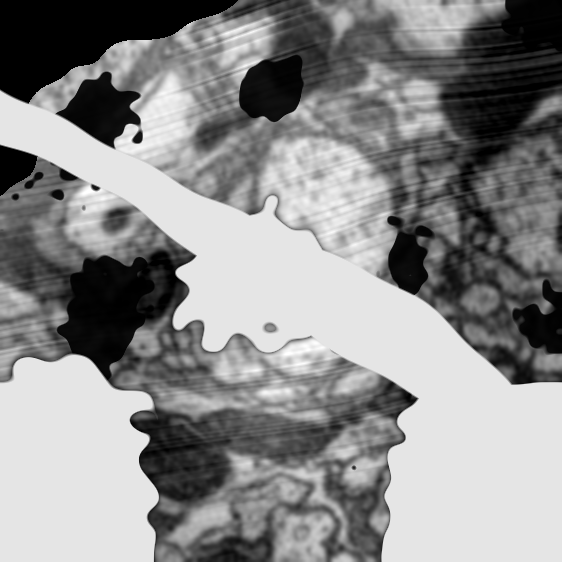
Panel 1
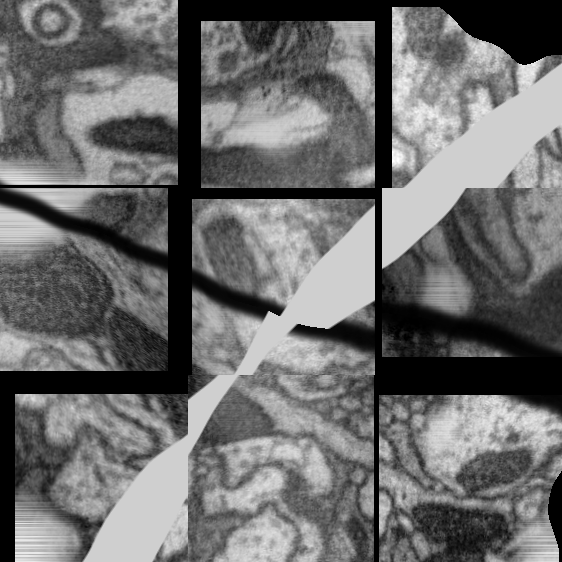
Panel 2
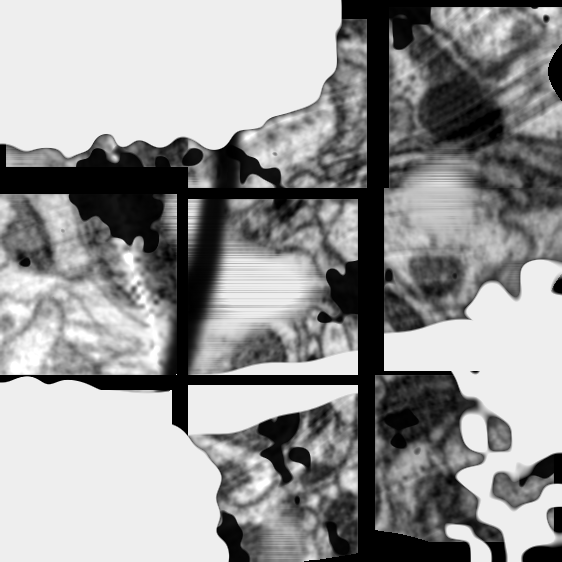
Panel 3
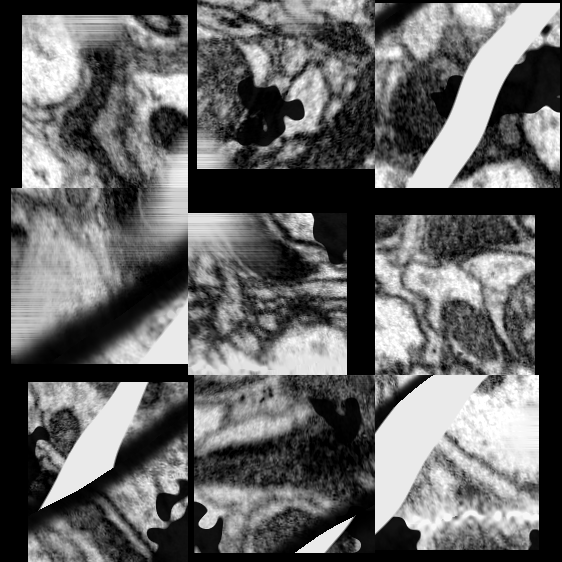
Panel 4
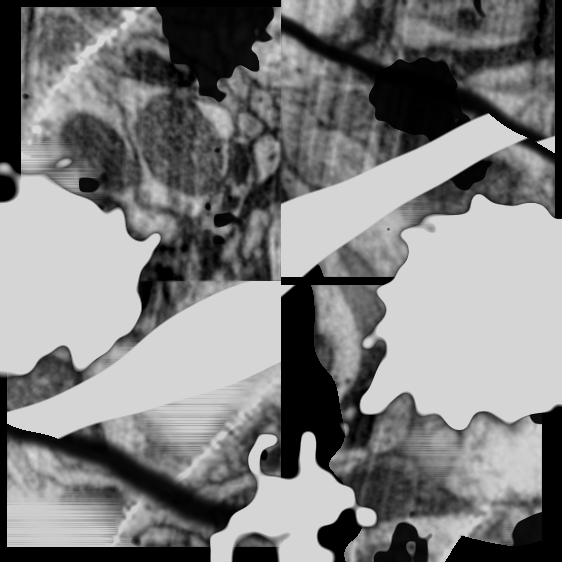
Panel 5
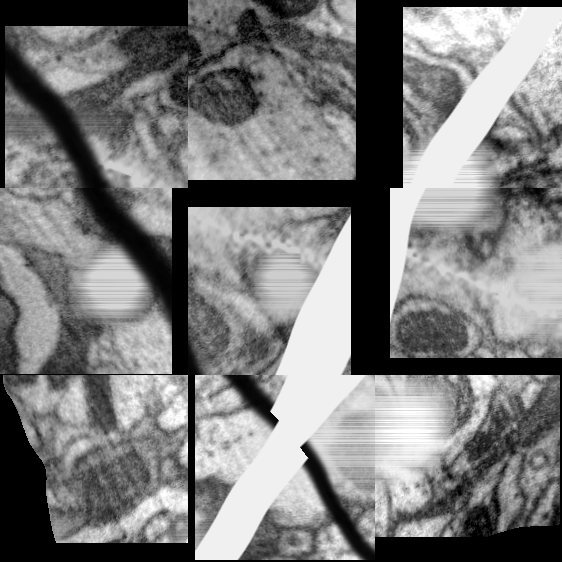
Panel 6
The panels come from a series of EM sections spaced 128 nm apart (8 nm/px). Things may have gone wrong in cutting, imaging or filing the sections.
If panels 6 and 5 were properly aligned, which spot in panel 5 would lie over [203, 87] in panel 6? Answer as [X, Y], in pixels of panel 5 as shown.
[17, 385]

